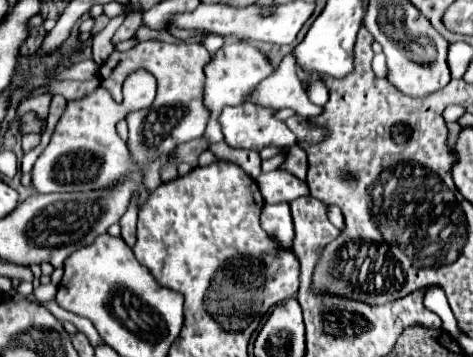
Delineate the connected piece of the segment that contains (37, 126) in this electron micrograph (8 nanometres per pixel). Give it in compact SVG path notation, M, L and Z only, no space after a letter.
M28 114L28 116L22 118L20 130L22 130L22 134L26 134L26 132L42 132L42 130L44 130L44 122L36 120L34 114Z

